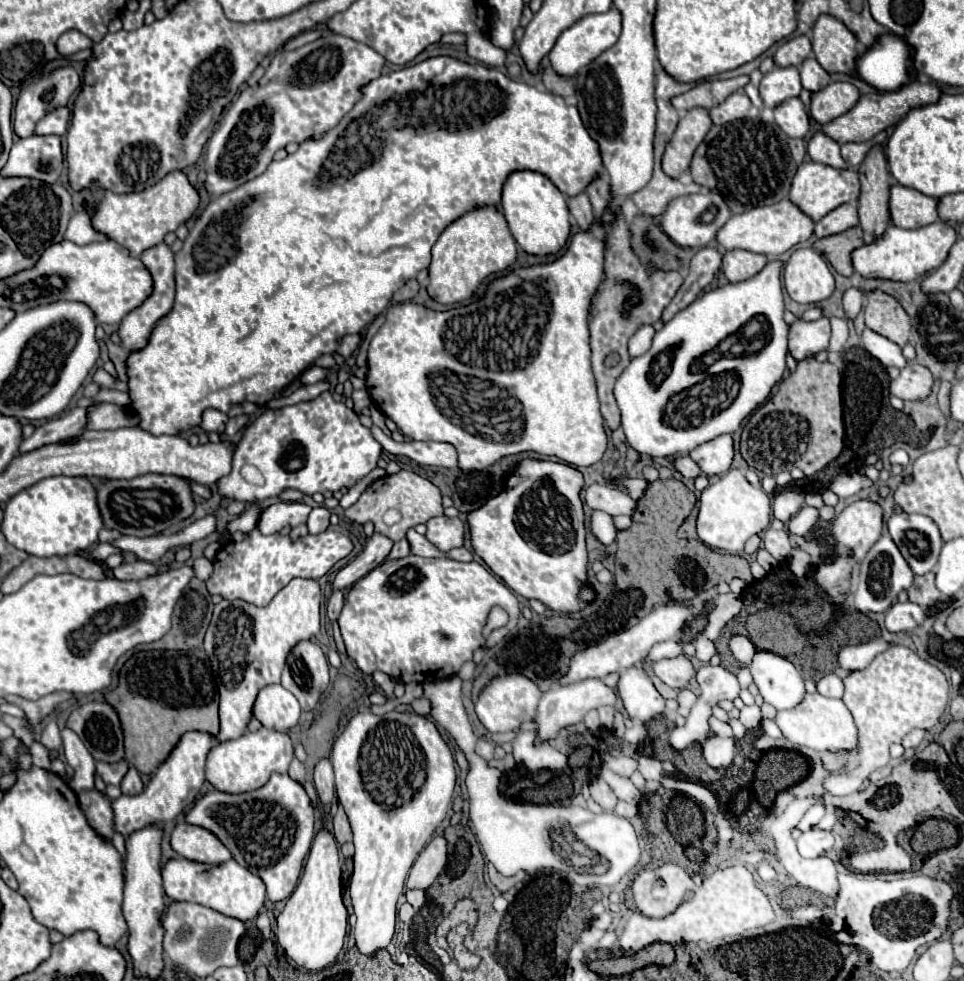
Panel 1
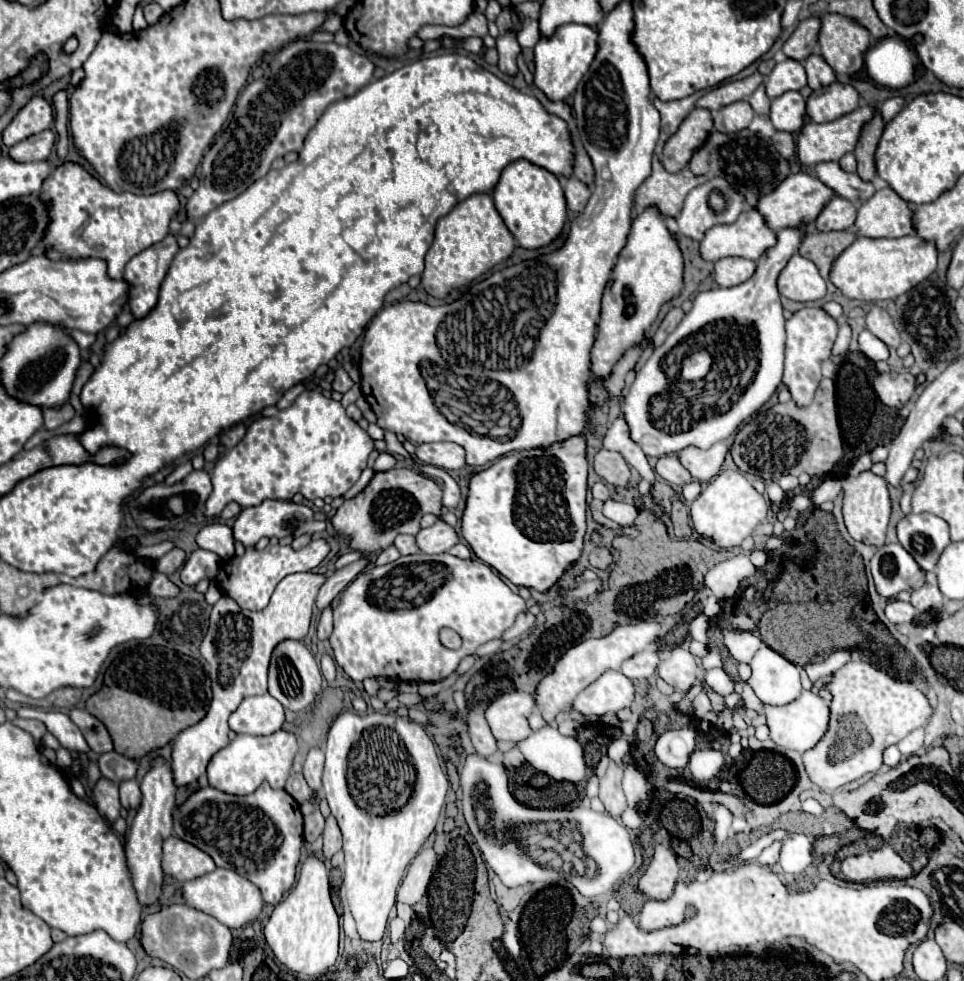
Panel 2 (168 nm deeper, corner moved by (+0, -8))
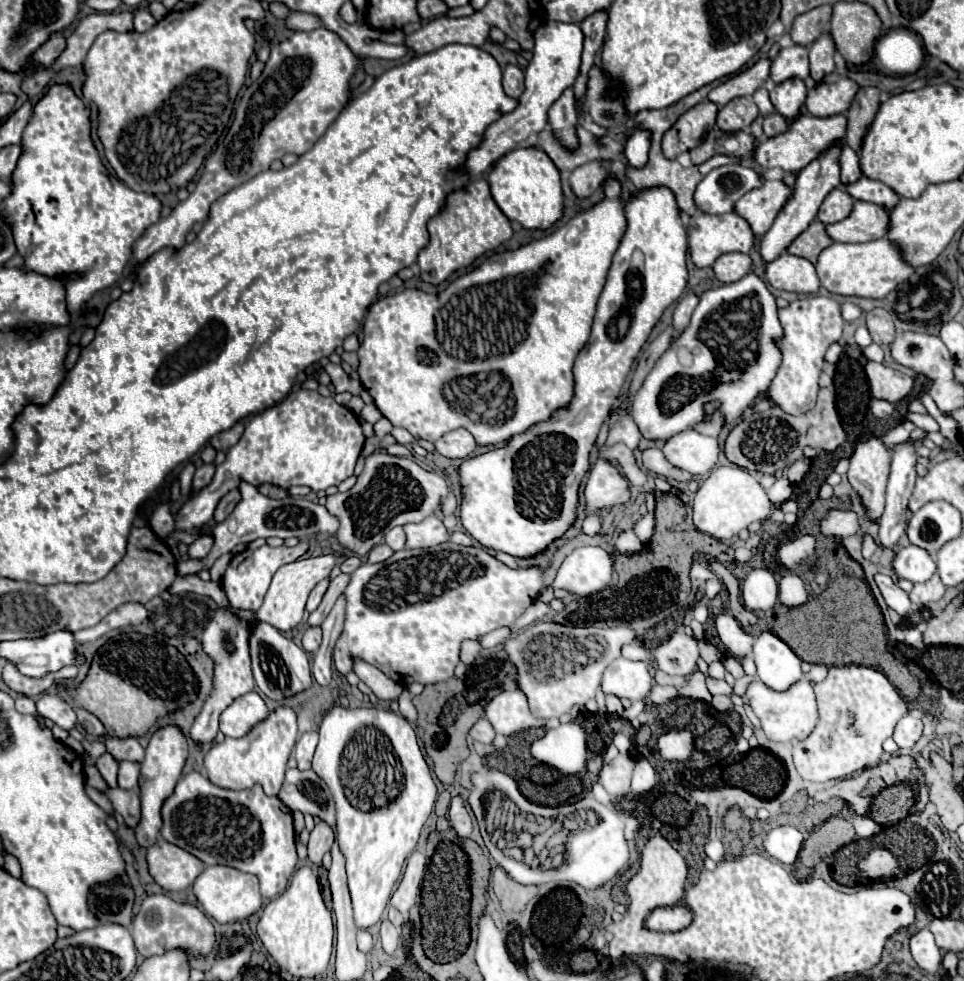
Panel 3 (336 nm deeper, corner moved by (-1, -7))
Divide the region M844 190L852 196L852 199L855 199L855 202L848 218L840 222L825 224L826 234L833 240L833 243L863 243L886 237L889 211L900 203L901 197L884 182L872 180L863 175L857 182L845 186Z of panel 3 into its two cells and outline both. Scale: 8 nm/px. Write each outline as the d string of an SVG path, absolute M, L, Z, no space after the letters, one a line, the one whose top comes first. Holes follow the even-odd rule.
M863 175L857 182L845 186L844 190L852 196L852 199L878 204L887 211L893 210L901 200L901 197L884 182Z
M855 200L848 218L825 224L825 231L833 243L863 243L886 237L889 211L878 204Z

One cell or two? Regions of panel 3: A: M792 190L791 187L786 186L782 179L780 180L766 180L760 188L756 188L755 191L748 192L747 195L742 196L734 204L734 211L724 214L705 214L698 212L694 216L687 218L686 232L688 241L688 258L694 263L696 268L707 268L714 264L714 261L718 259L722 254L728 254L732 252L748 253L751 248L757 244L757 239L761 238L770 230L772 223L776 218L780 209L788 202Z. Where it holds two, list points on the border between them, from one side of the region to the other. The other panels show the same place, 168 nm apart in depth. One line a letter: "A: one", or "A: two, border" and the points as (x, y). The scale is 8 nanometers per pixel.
A: two, border (733, 212), (737, 213), (747, 223), (756, 239)

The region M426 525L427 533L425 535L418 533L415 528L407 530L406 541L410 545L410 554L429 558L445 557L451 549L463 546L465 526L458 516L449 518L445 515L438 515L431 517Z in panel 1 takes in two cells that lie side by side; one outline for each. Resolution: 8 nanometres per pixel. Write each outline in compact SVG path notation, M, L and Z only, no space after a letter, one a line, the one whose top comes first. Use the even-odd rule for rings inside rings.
M438 515L431 517L426 525L425 537L443 554L463 546L465 526L458 516L449 518L445 515Z
M415 528L407 530L406 541L410 545L410 554L420 555L421 557L437 558L445 557L439 549L436 549L435 545L431 544L425 535L417 532Z

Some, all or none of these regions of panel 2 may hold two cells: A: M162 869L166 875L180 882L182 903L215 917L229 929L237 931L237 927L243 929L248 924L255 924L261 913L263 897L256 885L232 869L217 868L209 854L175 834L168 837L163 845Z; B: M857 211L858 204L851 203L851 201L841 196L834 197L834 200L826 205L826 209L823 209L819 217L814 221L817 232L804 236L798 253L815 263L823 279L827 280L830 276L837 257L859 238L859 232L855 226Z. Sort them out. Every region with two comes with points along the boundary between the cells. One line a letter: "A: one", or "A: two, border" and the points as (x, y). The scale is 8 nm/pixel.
A: two, border (218, 868), (185, 880), (181, 885)
B: two, border (854, 226), (844, 230), (817, 232)

